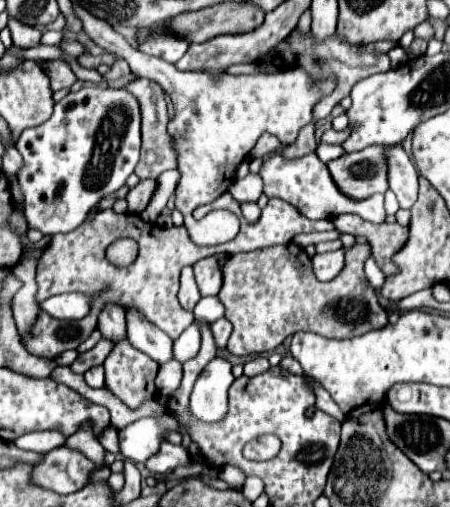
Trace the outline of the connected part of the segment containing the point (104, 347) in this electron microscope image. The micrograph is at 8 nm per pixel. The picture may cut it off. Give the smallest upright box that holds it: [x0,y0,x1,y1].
[69,339,113,375]

